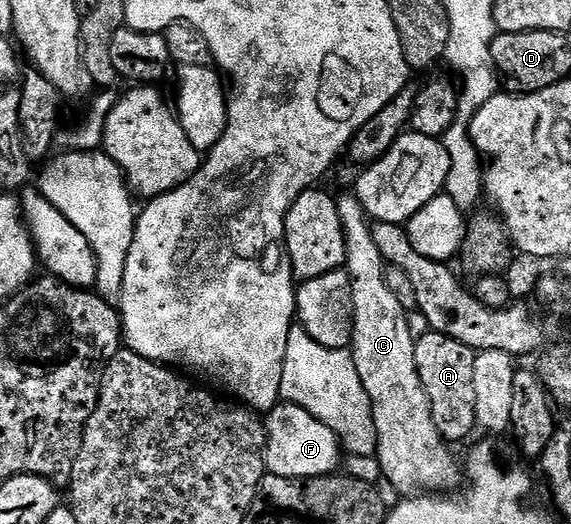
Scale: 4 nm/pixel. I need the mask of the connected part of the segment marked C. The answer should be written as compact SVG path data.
M356 195L340 197L337 200L339 218L345 231L345 268L351 278L351 294L353 295L353 342L351 351L355 370L359 370L359 378L369 395L373 407L373 421L377 431L376 463L381 463L381 472L389 479L389 484L401 494L449 494L460 489L463 484L463 468L457 465L452 456L450 445L435 430L435 422L431 414L431 402L423 390L423 382L419 378L419 370L415 366L415 331L409 325L407 310L399 306L395 294L387 287L385 277L386 262L383 254L379 254L379 246L375 246L370 217Z

